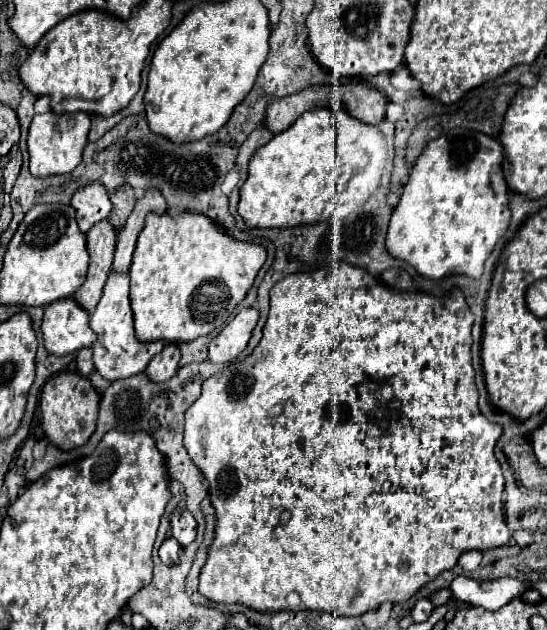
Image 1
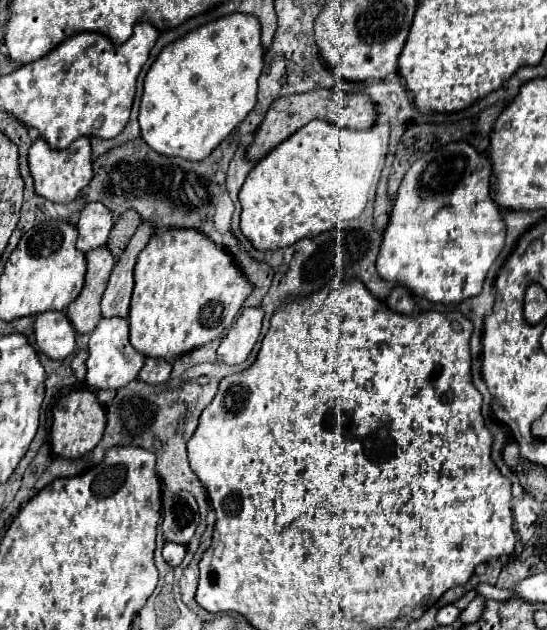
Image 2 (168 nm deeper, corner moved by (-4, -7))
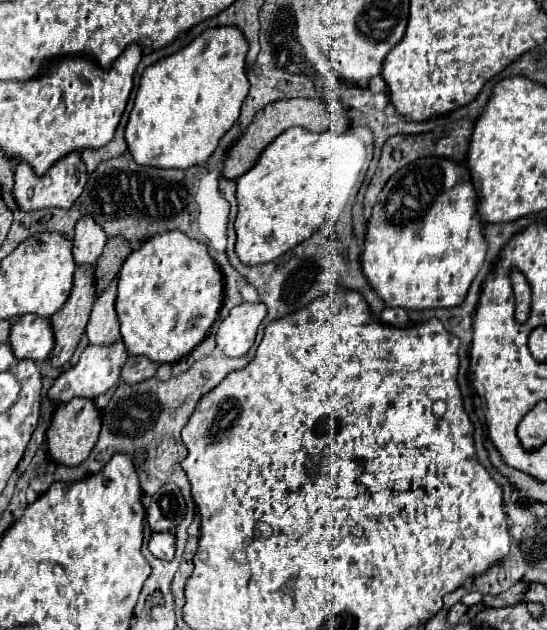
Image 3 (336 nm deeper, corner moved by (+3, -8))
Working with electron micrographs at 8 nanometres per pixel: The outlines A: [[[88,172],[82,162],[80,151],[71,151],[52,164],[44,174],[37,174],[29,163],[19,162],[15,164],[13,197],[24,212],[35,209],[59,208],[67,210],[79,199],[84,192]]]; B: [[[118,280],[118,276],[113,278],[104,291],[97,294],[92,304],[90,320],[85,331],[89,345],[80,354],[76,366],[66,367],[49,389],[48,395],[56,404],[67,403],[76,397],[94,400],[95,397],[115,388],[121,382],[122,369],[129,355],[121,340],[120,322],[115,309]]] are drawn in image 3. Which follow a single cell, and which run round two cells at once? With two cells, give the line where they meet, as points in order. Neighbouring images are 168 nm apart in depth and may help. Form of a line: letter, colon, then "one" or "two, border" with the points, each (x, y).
A: one
B: two, border (120, 340), (114, 340), (110, 343), (89, 343)

